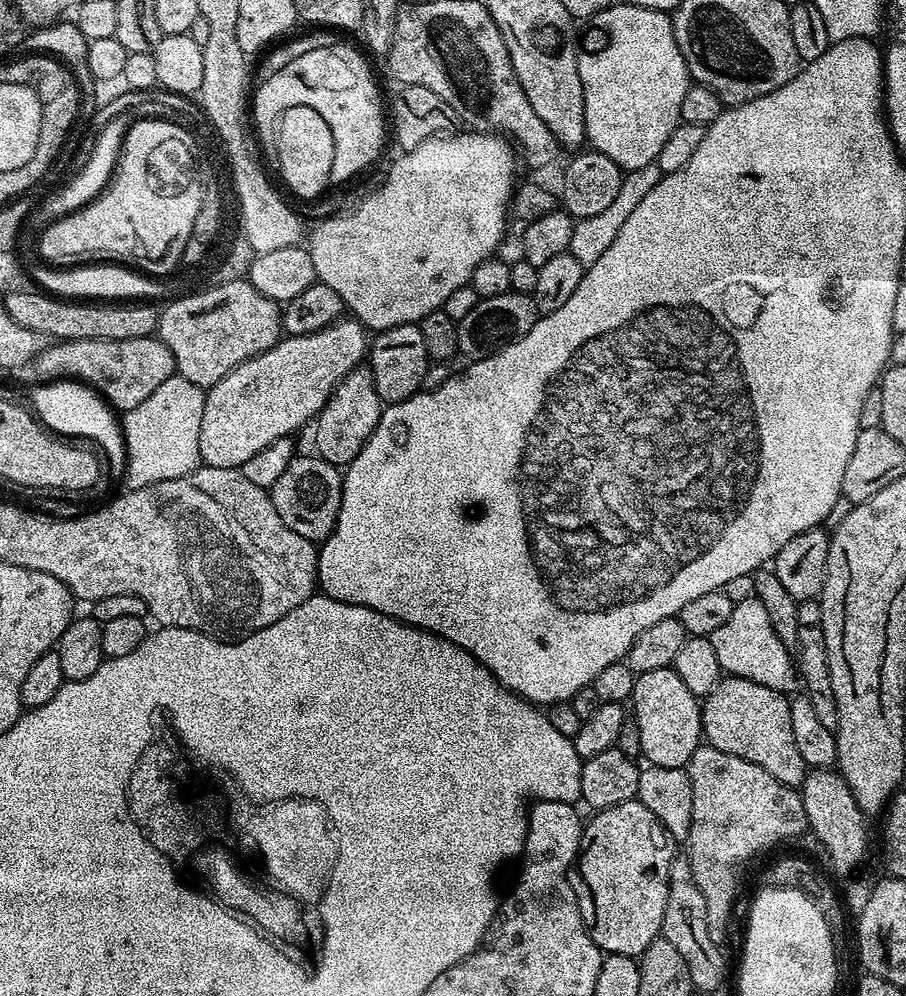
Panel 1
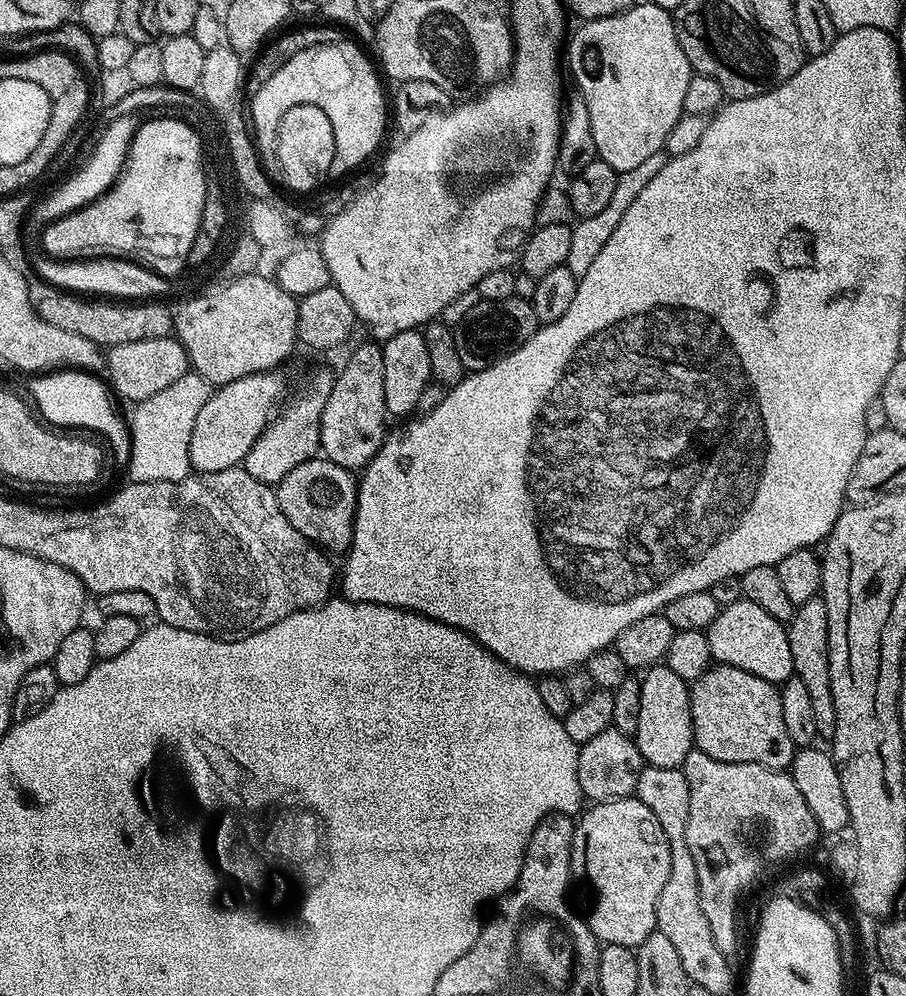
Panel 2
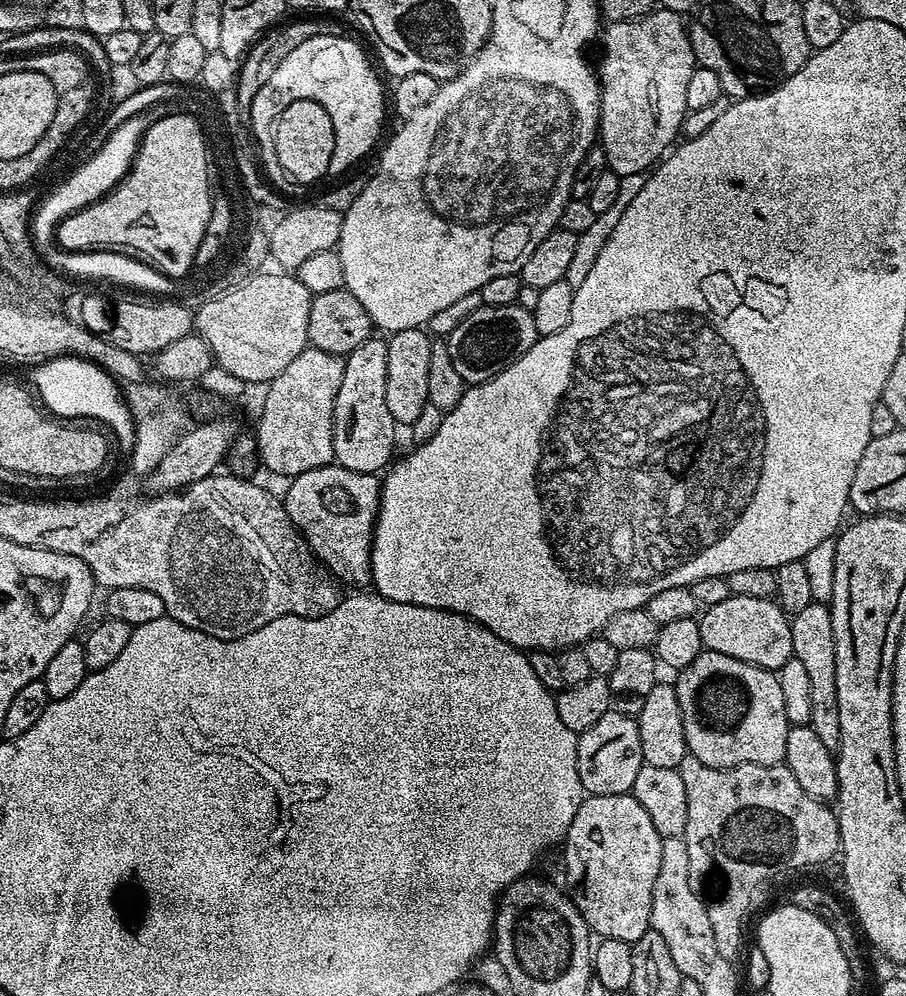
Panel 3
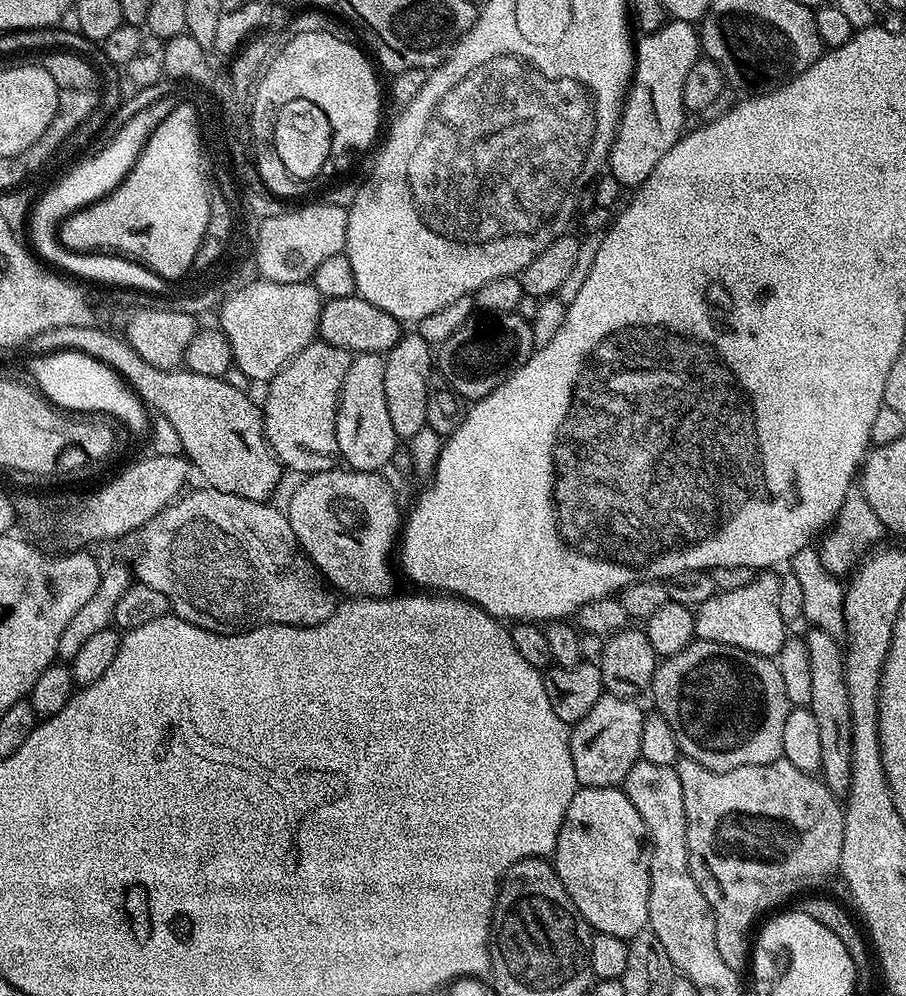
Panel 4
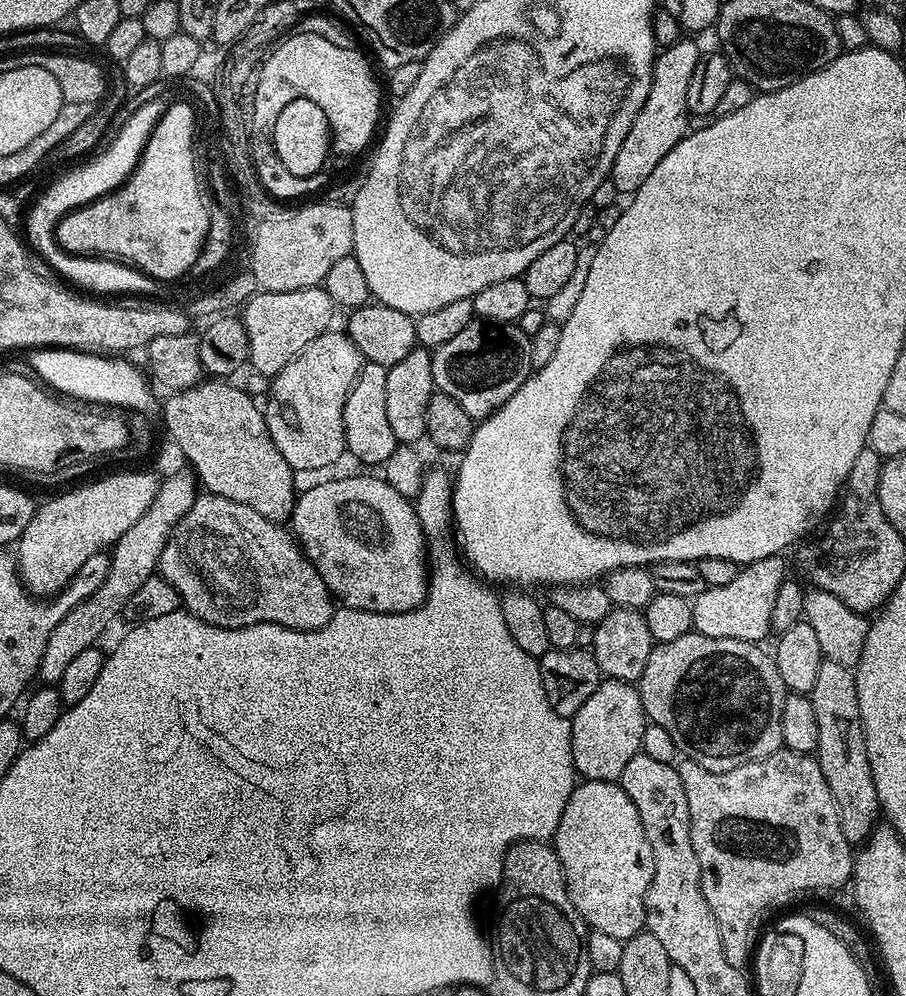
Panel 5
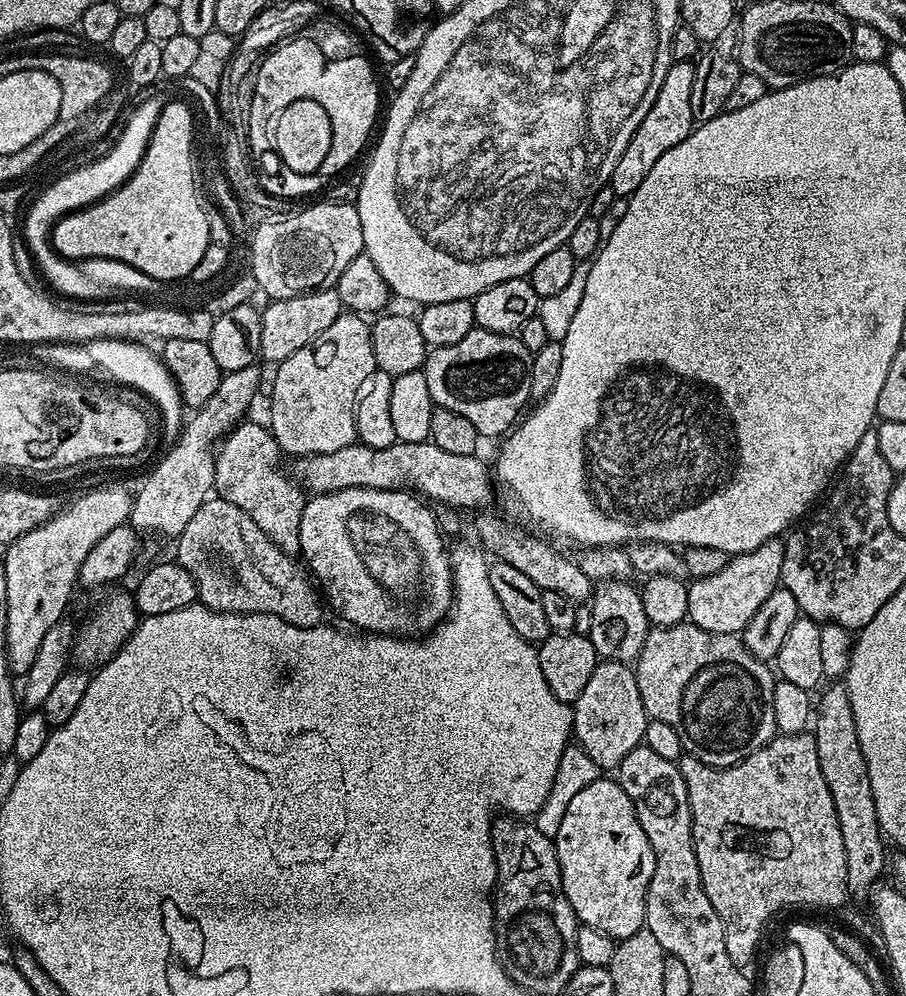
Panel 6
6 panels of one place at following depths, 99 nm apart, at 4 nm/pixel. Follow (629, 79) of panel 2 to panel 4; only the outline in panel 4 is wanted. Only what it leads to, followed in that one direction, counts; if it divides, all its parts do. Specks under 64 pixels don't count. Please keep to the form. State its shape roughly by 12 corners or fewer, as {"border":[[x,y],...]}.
{"border":[[697,25],[641,35],[606,161],[629,190],[685,135]]}

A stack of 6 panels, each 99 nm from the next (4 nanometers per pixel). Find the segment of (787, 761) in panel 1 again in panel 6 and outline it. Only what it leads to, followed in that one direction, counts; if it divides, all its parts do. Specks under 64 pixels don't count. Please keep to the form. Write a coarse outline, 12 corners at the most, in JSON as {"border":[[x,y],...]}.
{"border":[[653,627],[634,662],[685,753],[740,764],[777,735],[777,677],[739,635]]}

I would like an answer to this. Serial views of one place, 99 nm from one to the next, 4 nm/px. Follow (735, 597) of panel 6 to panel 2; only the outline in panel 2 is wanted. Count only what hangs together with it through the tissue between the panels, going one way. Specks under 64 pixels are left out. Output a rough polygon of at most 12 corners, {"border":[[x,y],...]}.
{"border":[[758,602],[721,607],[715,663],[777,686],[793,676],[788,629]]}

